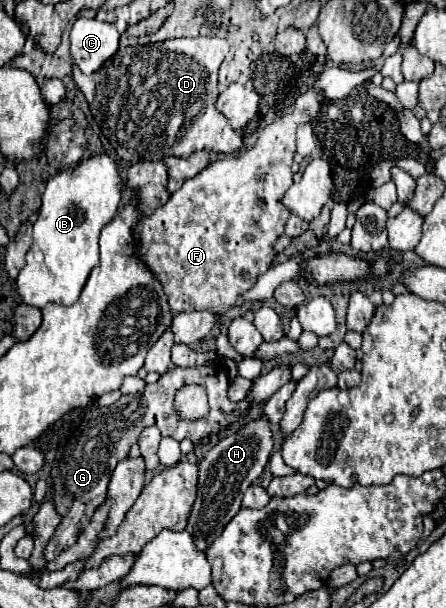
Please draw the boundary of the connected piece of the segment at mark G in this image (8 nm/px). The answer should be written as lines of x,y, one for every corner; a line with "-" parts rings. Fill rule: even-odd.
203,364
193,368
173,366
155,384
147,384
141,398
139,394
127,394
121,396
113,406
95,408
89,414
85,414
75,434
69,438
65,448
57,452
51,464
53,502
57,512
63,516
63,522
57,526
53,538
49,540
45,548
45,558
53,560
61,550
65,550
77,540
79,532
85,528
85,524
89,524
95,508
107,498
107,486
113,468
117,466
119,460
129,456
129,448
137,442
143,428
157,424
163,436
171,436
175,440
189,438
195,446
207,446
213,440
217,440
219,434
225,432
227,428
241,424
249,414
249,402
229,400
227,390
229,390
229,376
221,366
217,368
213,364
-
187,384
199,384
209,392
211,410
201,420
183,420
173,406
175,392
-
197,440
201,440
201,444
197,444

